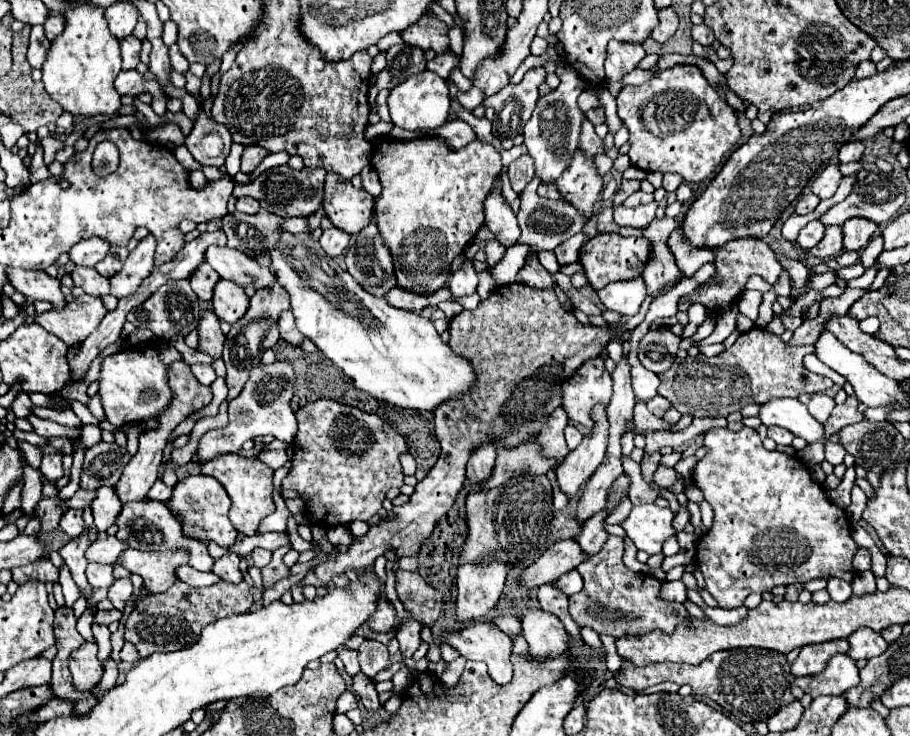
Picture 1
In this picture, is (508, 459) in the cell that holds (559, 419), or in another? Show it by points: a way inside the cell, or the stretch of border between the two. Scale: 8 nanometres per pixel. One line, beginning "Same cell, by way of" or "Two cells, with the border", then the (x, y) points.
Two cells, with the border (535, 440), (542, 446), (544, 455), (546, 457), (558, 458), (559, 462)

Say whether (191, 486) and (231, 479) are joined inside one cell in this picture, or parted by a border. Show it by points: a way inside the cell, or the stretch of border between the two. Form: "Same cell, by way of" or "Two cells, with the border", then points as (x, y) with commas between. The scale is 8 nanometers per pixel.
Two cells, with the border (202, 473), (216, 478), (225, 487), (227, 494), (229, 494), (232, 500), (229, 520), (238, 532)

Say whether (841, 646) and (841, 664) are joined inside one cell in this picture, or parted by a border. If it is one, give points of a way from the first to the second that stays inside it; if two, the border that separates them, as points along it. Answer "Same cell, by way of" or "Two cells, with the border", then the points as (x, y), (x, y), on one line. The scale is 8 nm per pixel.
Two cells, with the border (794, 677), (816, 676), (817, 674), (822, 674), (823, 670), (827, 669), (827, 664), (830, 663), (831, 658), (834, 658), (837, 654), (847, 654)

